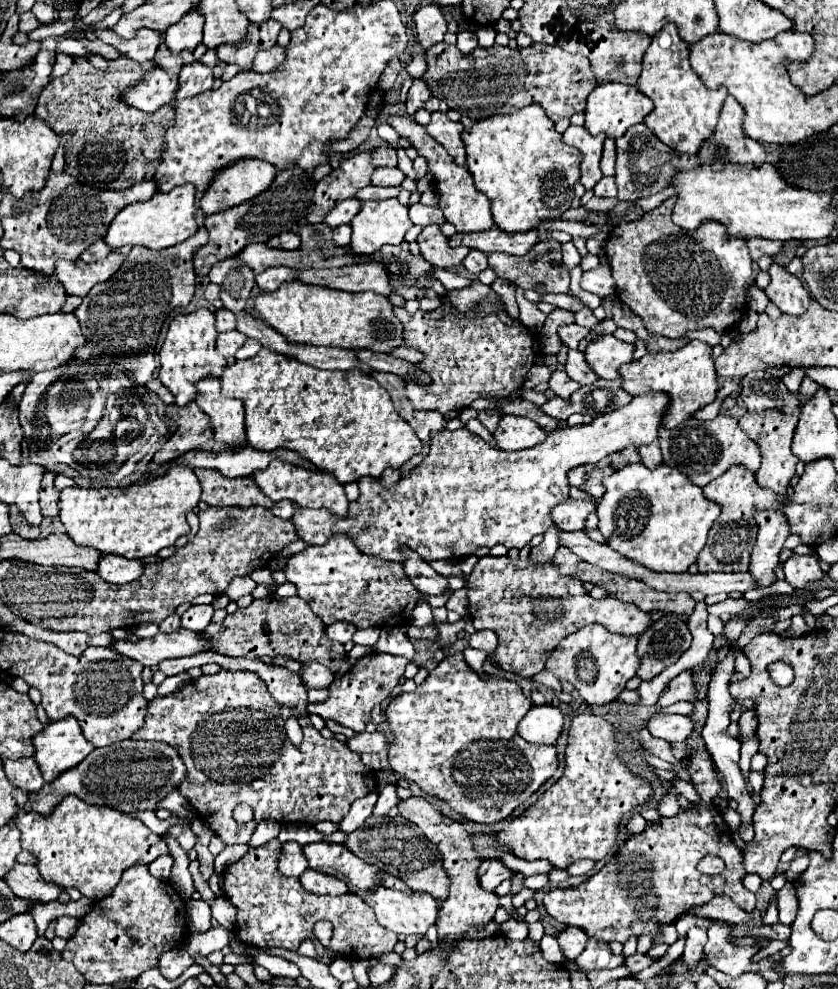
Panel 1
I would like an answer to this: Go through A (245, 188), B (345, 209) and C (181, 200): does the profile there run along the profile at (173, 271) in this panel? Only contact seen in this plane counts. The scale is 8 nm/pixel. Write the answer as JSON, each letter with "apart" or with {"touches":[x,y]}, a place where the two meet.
{"A":{"touches":[201,210]},"B":"apart","C":{"touches":[174,244]}}

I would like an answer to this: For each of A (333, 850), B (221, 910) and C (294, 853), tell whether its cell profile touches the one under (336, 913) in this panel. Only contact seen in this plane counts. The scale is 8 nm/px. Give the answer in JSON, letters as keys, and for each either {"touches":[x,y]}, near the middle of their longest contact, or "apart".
{"A":{"touches":[356,894]},"B":{"touches":[234,909]},"C":{"touches":[279,870]}}

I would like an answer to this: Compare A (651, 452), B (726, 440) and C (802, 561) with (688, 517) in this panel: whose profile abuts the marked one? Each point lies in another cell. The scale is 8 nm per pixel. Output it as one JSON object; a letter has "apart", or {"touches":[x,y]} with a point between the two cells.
{"A":{"touches":[648,466]},"B":{"touches":[684,473]},"C":"apart"}

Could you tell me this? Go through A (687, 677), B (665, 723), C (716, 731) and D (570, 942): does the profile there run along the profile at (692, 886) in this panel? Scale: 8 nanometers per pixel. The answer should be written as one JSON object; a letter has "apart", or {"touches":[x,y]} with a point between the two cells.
{"A":{"touches":[696,685]},"B":{"touches":[693,726]},"C":{"touches":[706,718]},"D":{"touches":[581,928]}}

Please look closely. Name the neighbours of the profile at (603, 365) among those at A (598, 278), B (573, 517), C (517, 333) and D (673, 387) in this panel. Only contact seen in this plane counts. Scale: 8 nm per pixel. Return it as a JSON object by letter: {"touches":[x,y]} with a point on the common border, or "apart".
{"A":"apart","B":"apart","C":"apart","D":{"touches":[621,365]}}

